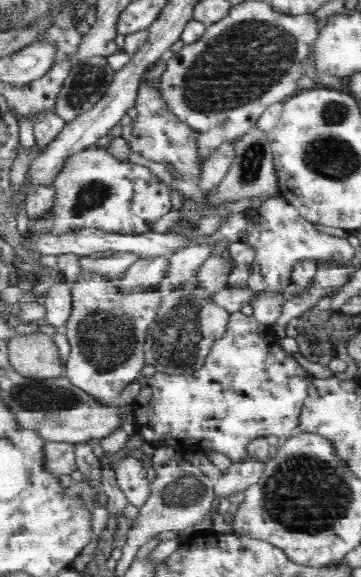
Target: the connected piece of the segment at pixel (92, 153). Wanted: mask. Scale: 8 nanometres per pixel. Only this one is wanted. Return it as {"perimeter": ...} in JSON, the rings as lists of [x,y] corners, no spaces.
{"perimeter":[[[96,144],[76,155],[71,155],[59,178],[53,184],[54,190],[57,191],[57,202],[55,210],[52,212],[53,216],[47,217],[43,221],[29,221],[29,226],[33,227],[33,232],[59,233],[88,227],[119,232],[119,234],[144,234],[152,231],[152,227],[158,219],[173,211],[171,189],[167,187],[167,183],[163,183],[147,167],[135,165],[131,162],[127,163],[127,161],[118,161],[103,147]]]}

